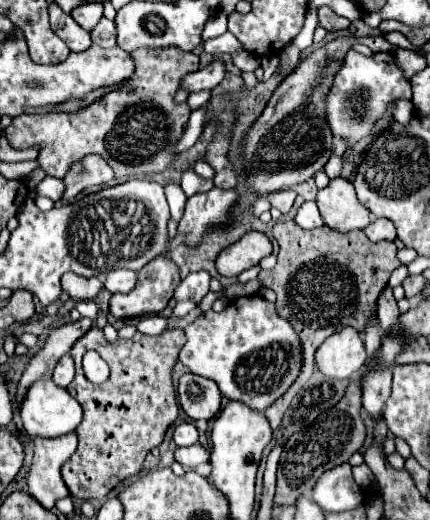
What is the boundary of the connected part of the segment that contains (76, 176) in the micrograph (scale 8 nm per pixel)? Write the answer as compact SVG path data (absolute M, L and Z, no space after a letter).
M88 156L88 158L76 162L72 166L72 170L66 174L64 200L72 200L78 192L82 192L84 188L90 188L90 186L106 186L112 178L114 178L114 172L104 158Z

